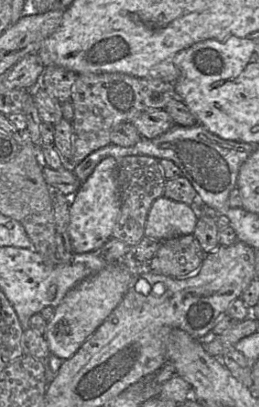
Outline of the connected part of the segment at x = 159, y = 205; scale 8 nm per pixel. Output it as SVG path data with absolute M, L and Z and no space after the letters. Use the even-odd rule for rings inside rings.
M161 196L147 216L144 236L158 242L193 234L199 213L192 206Z

